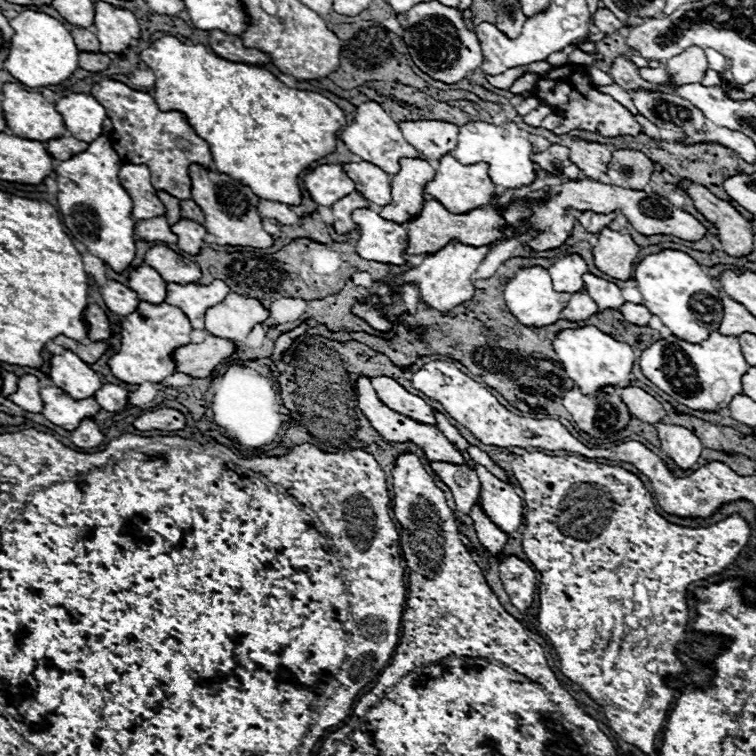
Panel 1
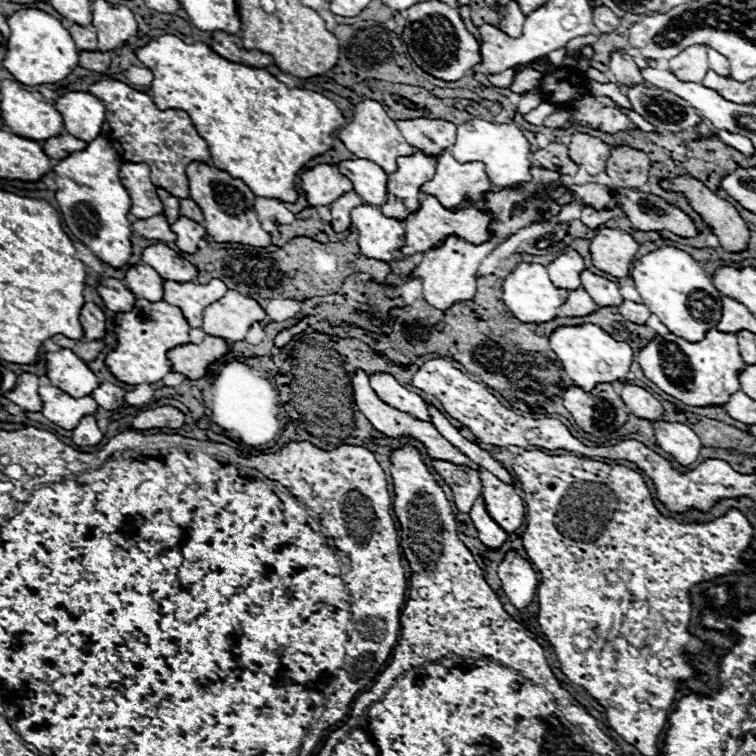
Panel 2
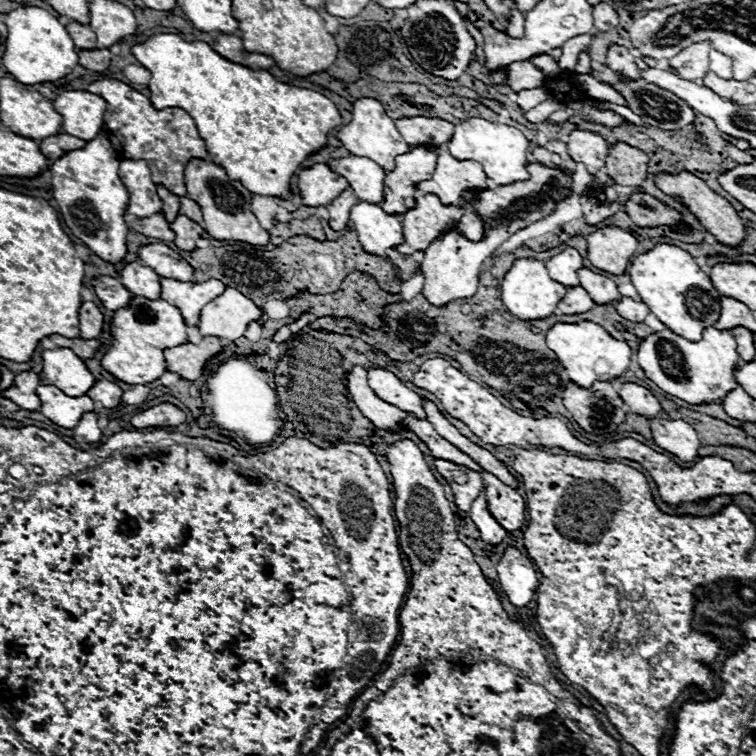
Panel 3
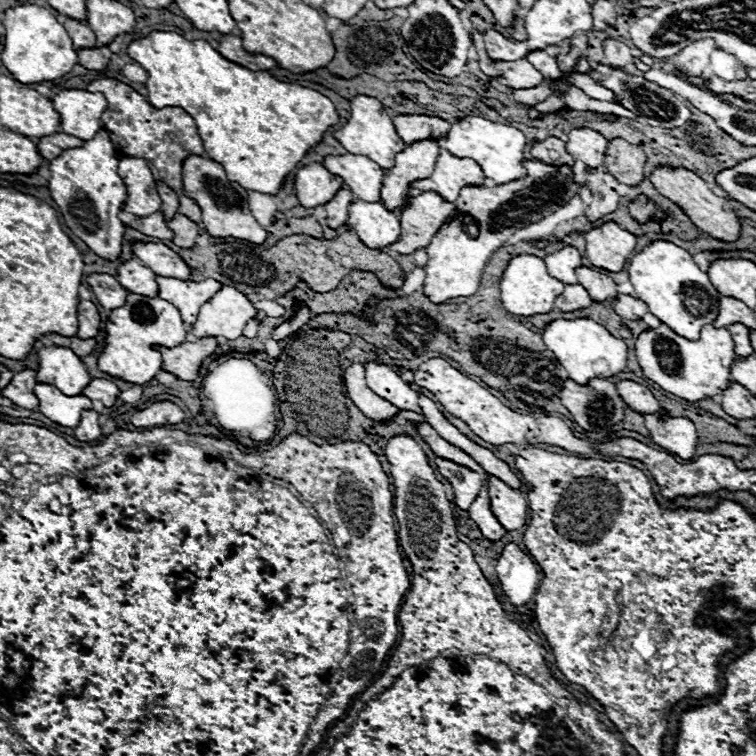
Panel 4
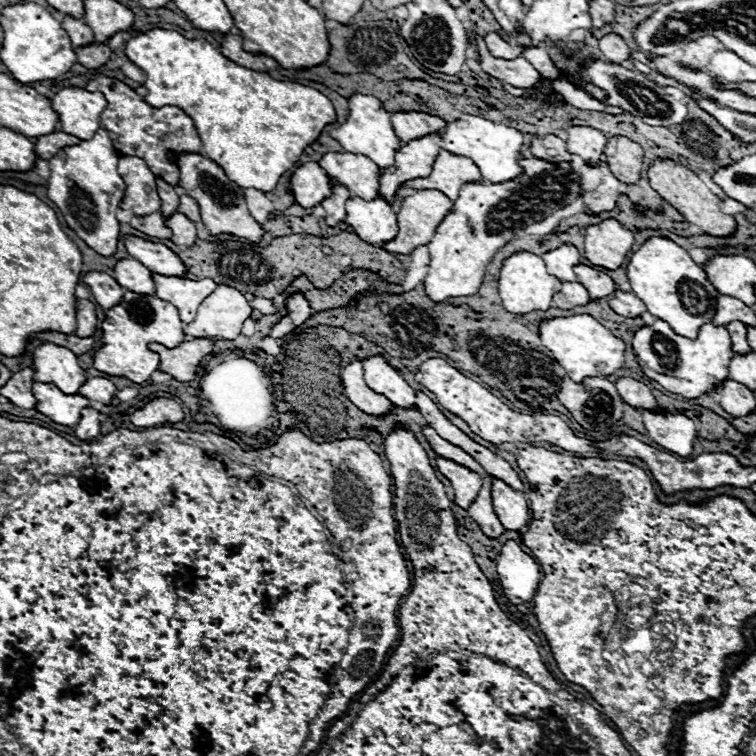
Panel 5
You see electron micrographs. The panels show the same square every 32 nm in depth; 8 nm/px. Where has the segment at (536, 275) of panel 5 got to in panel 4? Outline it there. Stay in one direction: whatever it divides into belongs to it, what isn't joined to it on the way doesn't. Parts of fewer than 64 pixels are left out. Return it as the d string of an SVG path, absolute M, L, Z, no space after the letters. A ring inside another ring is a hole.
M532 254L514 256L508 262L508 266L500 278L500 300L502 300L504 308L516 316L550 312L554 308L556 296L562 294L562 290L564 290L564 284L560 280L554 280L546 270L544 260L538 256L532 256Z

